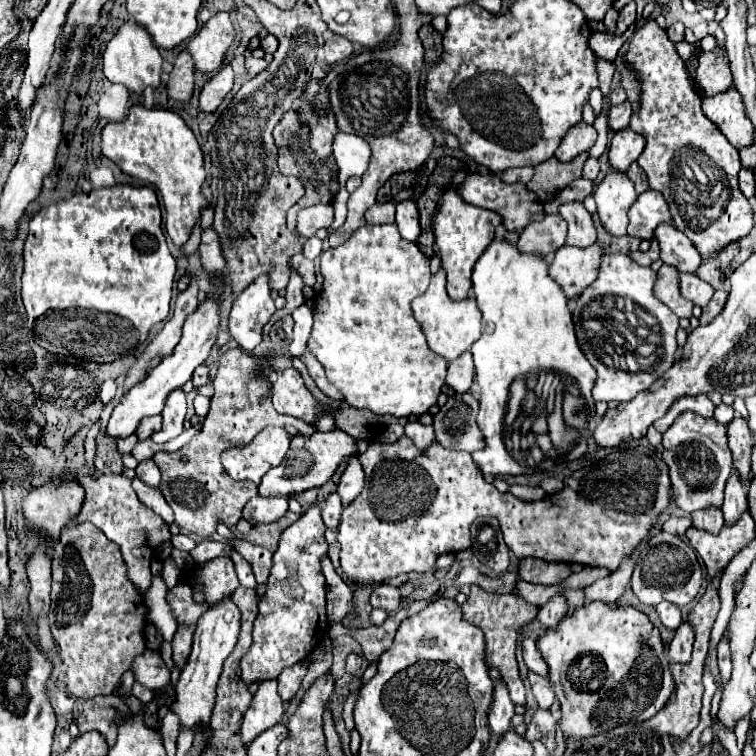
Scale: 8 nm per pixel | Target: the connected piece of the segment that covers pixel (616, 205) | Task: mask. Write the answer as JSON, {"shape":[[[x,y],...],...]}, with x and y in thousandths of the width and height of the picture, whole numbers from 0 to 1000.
{"shape":[[[806,224],[800,237],[790,245],[784,263],[790,266],[790,282],[800,306],[811,313],[827,313],[832,298],[829,279],[843,263],[832,234],[827,229]]]}

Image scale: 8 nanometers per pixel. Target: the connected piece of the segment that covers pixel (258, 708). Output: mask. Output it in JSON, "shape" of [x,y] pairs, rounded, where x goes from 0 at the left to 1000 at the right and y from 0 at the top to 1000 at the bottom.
{"shape":[[[348,901],[319,954],[321,983],[329,985],[343,970],[366,959],[374,951],[374,943],[377,935],[366,917],[366,901]]]}

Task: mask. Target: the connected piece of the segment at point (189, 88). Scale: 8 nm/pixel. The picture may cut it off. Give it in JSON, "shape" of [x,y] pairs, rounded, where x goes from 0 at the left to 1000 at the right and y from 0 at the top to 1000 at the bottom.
{"shape":[[[239,67],[234,73],[234,81],[229,86],[229,94],[224,97],[224,107],[221,107],[221,123],[224,128],[234,131],[234,134],[250,134],[253,123],[255,123],[255,94],[258,94],[258,83],[250,67]]]}

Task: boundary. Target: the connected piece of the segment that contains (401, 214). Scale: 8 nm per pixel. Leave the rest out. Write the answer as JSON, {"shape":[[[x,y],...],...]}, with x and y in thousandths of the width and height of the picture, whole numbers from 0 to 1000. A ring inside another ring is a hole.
{"shape":[[[546,263],[530,266],[525,271],[525,284],[522,284],[522,295],[528,300],[528,308],[533,316],[538,319],[552,319],[554,308],[557,308],[557,298],[554,298],[554,279]]]}

